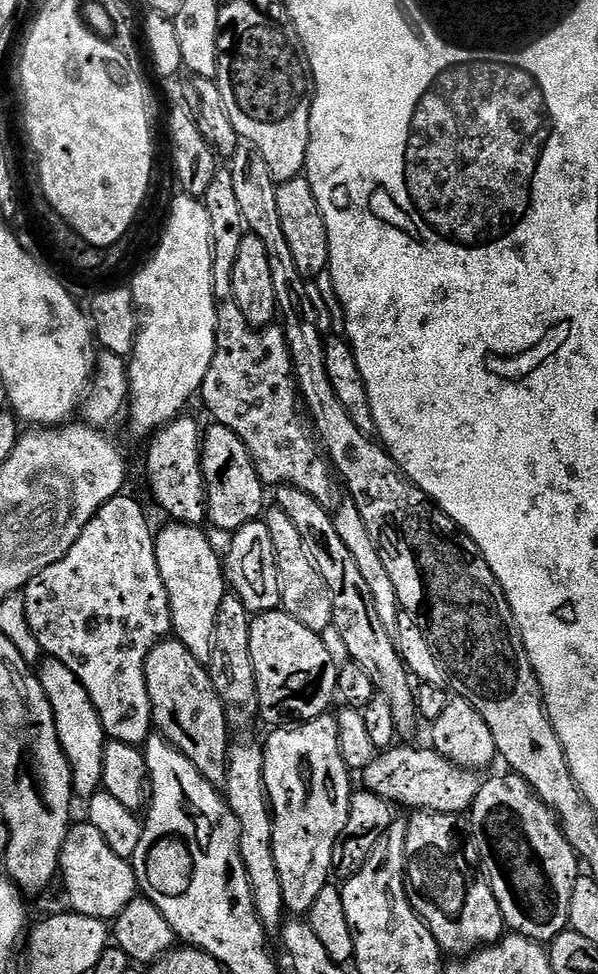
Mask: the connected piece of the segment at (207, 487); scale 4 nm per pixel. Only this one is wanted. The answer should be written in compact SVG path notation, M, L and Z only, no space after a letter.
M215 422L203 429L200 445L200 465L204 471L204 491L206 493L206 520L220 532L231 534L246 526L251 520L259 520L265 515L264 492L266 486L258 478L258 470L250 458L250 450L226 426Z

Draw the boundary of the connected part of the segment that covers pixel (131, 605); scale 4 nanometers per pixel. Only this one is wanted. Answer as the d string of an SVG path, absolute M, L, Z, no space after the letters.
M121 494L106 501L98 510L98 514L94 514L94 518L88 523L86 530L82 530L78 542L74 542L74 546L70 546L67 557L54 562L54 566L46 566L46 570L38 573L28 583L28 587L23 589L23 596L24 616L28 619L27 631L32 632L34 638L40 643L41 653L62 662L62 666L70 666L70 670L74 670L78 682L82 682L82 686L86 686L86 694L90 694L90 702L94 702L94 710L98 710L100 715L105 737L108 740L117 740L137 746L147 744L148 737L153 735L154 725L152 723L152 703L146 686L146 658L150 654L150 650L154 650L154 646L172 632L172 611L168 605L166 586L162 582L162 574L158 570L158 562L156 561L154 528L148 525L148 516L144 513L143 506L138 501L131 500L128 494Z

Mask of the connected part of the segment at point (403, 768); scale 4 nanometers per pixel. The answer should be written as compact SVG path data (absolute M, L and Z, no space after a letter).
M393 746L381 751L362 770L363 787L378 794L393 806L408 808L412 812L437 812L460 816L471 809L474 798L478 798L481 777L471 768L457 768L446 757L431 746Z

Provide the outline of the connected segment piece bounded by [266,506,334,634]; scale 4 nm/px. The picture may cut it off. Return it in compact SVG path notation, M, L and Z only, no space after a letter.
M273 507L267 513L266 523L270 530L270 538L274 542L274 554L276 555L276 565L280 575L280 603L283 611L289 612L302 626L310 630L323 634L326 629L332 627L332 615L334 614L334 602L332 601L332 591L322 578L298 526L290 522L290 514L286 514L279 508Z

